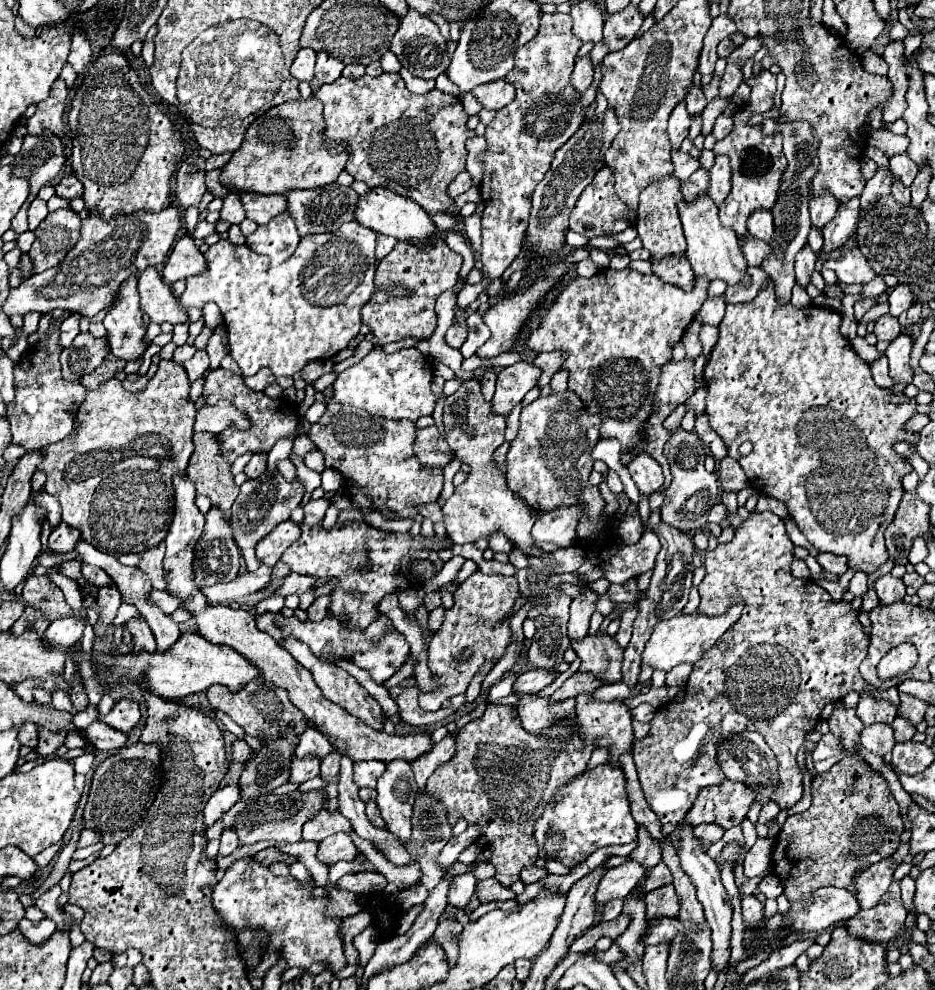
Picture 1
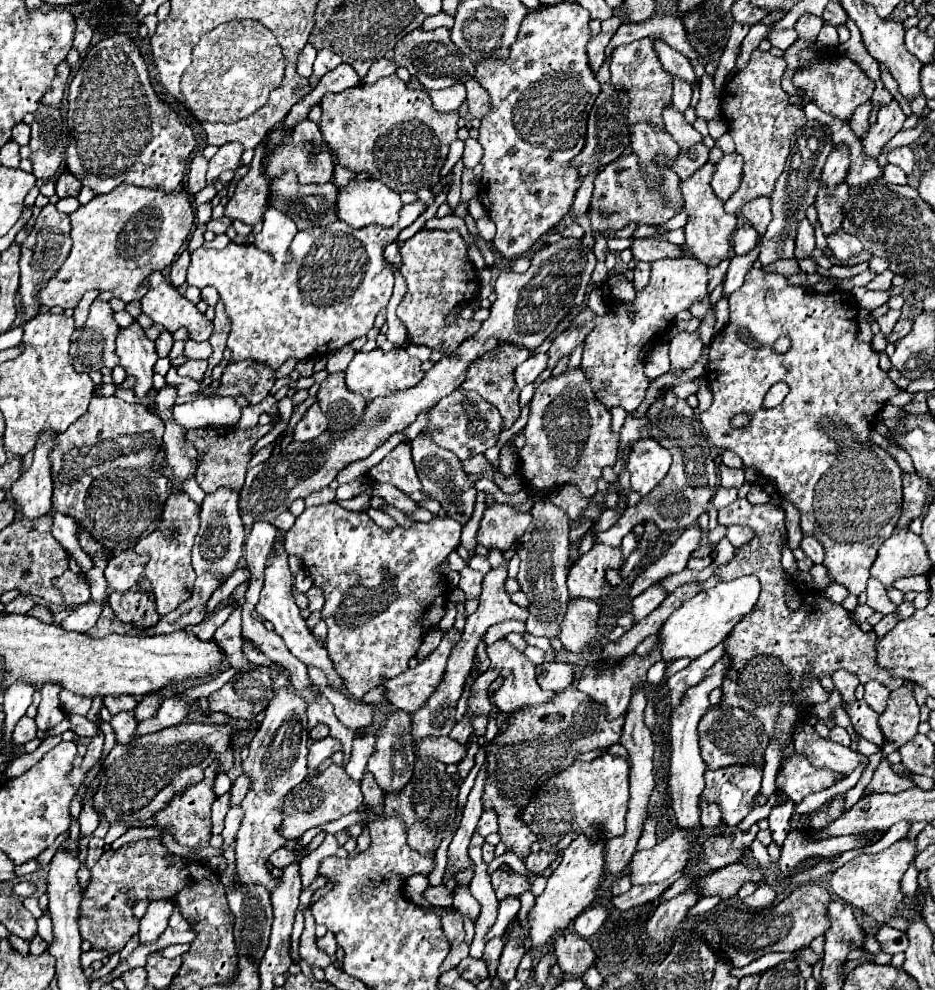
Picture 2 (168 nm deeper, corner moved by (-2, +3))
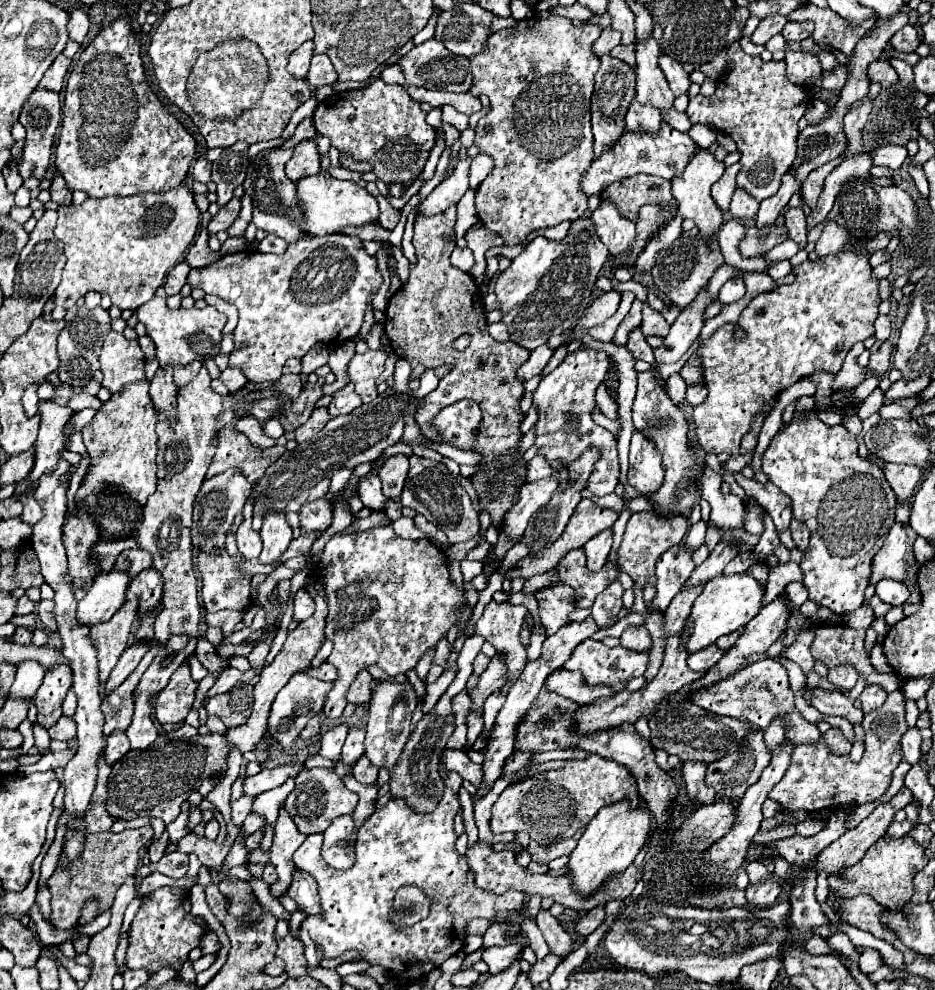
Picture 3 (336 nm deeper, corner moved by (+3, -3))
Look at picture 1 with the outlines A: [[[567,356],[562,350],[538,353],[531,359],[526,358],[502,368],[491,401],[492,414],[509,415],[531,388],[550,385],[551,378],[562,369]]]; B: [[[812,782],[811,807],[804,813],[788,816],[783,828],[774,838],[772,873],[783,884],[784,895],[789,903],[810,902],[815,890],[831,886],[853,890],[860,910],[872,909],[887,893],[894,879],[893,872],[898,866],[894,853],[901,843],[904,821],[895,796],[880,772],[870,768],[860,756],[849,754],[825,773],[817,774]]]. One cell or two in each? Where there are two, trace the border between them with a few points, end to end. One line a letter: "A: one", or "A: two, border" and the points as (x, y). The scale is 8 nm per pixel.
A: two, border (531, 359), (541, 371), (537, 384)
B: two, border (893, 856), (883, 857), (877, 862), (859, 869), (852, 879), (853, 889)

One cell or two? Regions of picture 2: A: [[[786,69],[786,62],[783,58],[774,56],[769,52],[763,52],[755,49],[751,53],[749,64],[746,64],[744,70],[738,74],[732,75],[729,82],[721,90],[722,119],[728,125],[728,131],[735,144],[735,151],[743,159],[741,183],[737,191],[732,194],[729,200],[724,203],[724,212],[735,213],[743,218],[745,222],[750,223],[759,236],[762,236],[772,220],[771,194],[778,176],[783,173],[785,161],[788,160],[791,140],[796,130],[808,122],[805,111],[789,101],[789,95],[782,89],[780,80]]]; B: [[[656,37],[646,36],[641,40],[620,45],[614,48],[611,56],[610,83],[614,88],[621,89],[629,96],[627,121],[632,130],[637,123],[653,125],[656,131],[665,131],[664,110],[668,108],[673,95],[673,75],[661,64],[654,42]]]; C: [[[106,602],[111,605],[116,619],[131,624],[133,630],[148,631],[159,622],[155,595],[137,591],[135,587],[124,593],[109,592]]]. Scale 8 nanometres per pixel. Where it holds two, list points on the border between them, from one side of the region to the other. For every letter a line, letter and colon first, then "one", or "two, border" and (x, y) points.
A: two, border (769, 197), (758, 196), (755, 199), (750, 199), (740, 208), (740, 215)
B: one
C: one

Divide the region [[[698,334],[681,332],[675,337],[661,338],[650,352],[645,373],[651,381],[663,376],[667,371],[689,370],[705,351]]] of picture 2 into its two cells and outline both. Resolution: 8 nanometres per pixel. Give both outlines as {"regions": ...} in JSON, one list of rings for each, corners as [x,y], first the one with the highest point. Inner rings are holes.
{"regions":[[[[681,332],[669,338],[670,371],[685,371],[695,365],[705,345],[701,343],[698,334]]],[[[667,336],[661,338],[653,346],[653,351],[649,354],[648,364],[645,366],[645,373],[647,377],[650,377],[651,381],[670,371],[669,349],[669,338]]]]}

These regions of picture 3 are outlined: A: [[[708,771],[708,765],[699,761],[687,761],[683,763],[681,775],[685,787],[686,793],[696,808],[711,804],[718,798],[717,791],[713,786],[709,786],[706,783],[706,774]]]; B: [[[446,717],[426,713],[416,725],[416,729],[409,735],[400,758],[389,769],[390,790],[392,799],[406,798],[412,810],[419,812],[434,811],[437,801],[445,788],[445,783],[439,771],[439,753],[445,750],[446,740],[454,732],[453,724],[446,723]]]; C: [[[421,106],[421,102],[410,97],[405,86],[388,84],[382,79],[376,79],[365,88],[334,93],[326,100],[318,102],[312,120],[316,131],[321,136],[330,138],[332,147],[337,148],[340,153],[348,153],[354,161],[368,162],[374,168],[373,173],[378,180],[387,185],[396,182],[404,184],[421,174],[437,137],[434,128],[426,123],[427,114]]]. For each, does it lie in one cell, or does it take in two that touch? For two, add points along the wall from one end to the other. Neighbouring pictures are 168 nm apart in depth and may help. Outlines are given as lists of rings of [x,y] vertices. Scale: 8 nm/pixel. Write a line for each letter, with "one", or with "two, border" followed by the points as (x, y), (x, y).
A: one
B: one
C: one

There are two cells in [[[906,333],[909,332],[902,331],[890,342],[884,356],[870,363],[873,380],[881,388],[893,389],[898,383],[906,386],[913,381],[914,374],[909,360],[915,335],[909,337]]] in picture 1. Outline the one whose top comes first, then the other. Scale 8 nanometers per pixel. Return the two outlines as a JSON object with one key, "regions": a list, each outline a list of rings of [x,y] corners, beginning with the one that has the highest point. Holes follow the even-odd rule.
{"regions":[[[[902,331],[898,337],[891,341],[884,356],[888,359],[888,373],[892,380],[903,385],[909,385],[913,381],[913,369],[911,369],[910,356],[914,344],[915,335],[906,335],[907,331]]],[[[886,356],[881,357],[878,361],[870,363],[873,380],[875,383],[885,389],[893,389],[897,382],[892,380],[888,373],[888,359]]]]}

